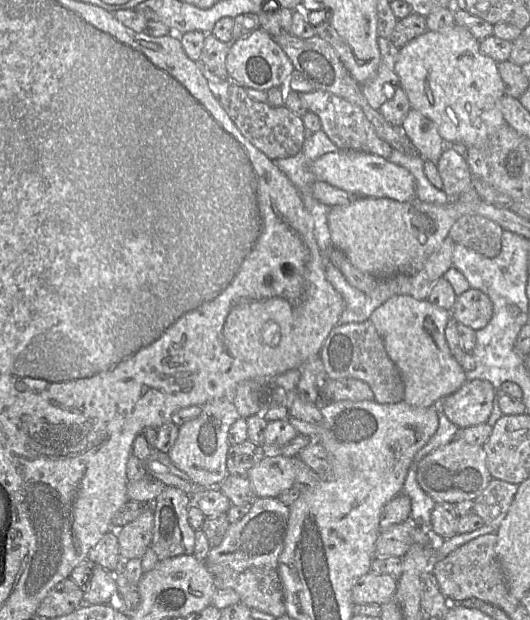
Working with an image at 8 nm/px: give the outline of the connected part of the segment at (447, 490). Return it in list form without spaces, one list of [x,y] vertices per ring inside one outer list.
[[[453,439],[421,459],[416,464],[416,479],[421,489],[436,503],[455,505],[465,500],[475,500],[493,479],[486,464],[486,454],[480,445],[471,445],[462,439]]]

